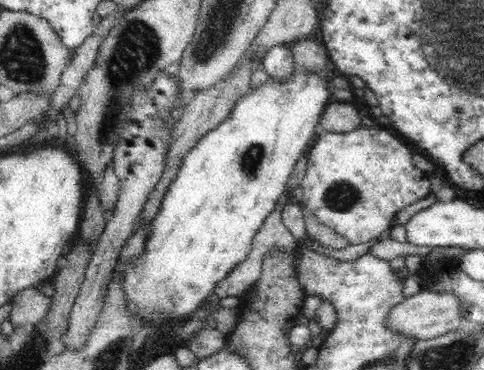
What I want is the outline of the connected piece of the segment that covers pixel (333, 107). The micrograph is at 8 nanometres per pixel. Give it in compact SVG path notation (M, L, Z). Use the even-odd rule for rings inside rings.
M330 102L322 111L319 124L321 129L344 134L356 130L361 124L358 110L350 102Z

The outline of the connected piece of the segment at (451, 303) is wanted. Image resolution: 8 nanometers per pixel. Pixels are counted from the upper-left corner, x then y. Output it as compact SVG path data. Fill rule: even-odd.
M420 291L419 294L404 299L399 306L388 310L383 323L391 333L400 333L404 337L420 341L455 332L460 329L462 320L463 316L459 314L459 302L452 294Z

